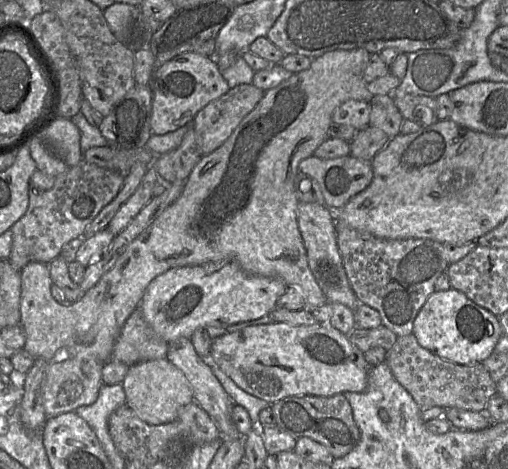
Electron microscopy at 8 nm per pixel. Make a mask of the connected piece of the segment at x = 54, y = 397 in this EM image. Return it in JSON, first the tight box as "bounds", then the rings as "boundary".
{"bounds":[21,49,373,418],"boundary":[[[364,49],[355,50],[334,50],[327,52],[320,57],[312,60],[308,69],[292,73],[291,77],[280,83],[278,86],[265,91],[263,98],[257,104],[257,106],[246,115],[240,124],[233,131],[231,136],[215,151],[210,154],[202,155],[197,164],[194,166],[190,175],[184,182],[184,187],[180,197],[167,208],[154,223],[145,230],[139,237],[131,242],[122,255],[117,259],[113,267],[106,272],[95,286],[82,293],[77,302],[68,306],[63,306],[57,303],[51,295],[51,286],[53,284],[48,264],[39,262],[30,262],[22,270],[21,273],[21,320],[25,333],[24,352],[30,355],[33,359],[43,358],[47,362],[47,370],[45,375],[45,381],[43,386],[42,402],[46,418],[52,418],[59,414],[66,412],[74,412],[80,406],[93,404],[99,394],[99,390],[103,385],[102,382],[102,369],[104,365],[110,360],[114,345],[121,333],[121,330],[128,320],[133,311],[139,306],[143,294],[148,285],[160,274],[179,267],[201,265],[210,262],[225,262],[233,261],[237,263],[244,271],[252,275],[259,275],[265,277],[279,278],[287,286],[297,287],[302,296],[305,299],[305,310],[312,312],[315,308],[327,303],[326,297],[317,284],[313,274],[311,273],[306,249],[301,237],[301,233],[298,228],[298,200],[295,196],[295,177],[298,171],[299,163],[314,155],[315,150],[325,141],[329,136],[329,128],[333,123],[333,112],[341,104],[348,100],[359,100],[370,103],[373,98],[373,94],[368,90],[367,84],[363,79],[363,72],[366,68],[370,53]]]}

